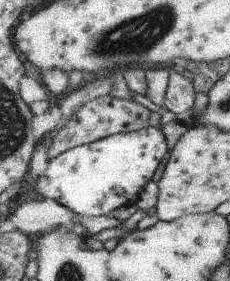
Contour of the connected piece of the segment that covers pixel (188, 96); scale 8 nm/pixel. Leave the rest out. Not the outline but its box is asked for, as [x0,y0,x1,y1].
[165,70,196,113]

